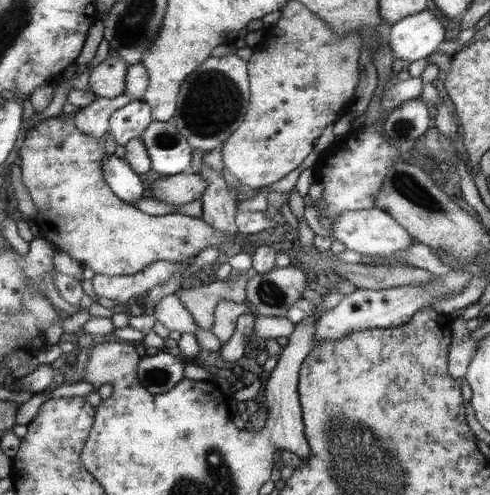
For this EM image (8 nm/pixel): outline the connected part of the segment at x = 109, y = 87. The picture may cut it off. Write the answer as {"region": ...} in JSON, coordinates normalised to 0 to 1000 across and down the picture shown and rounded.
{"region":[[[220,115],[196,133],[182,156],[186,184],[202,198],[233,200],[253,190],[261,127],[237,115]]]}

